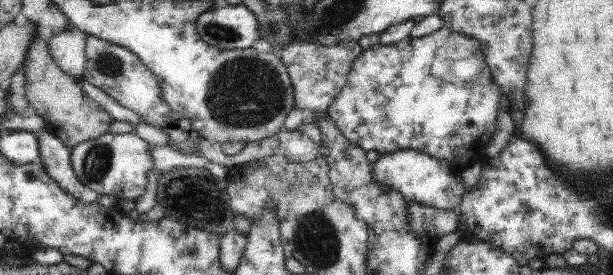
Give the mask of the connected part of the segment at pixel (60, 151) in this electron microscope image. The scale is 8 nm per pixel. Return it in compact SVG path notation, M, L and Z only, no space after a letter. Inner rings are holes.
M46 130L39 132L37 136L40 143L39 161L49 177L55 179L55 182L59 183L59 187L63 191L67 191L82 202L97 202L97 191L87 187L75 175L73 166L71 166L71 151L69 151L69 148L53 133Z

